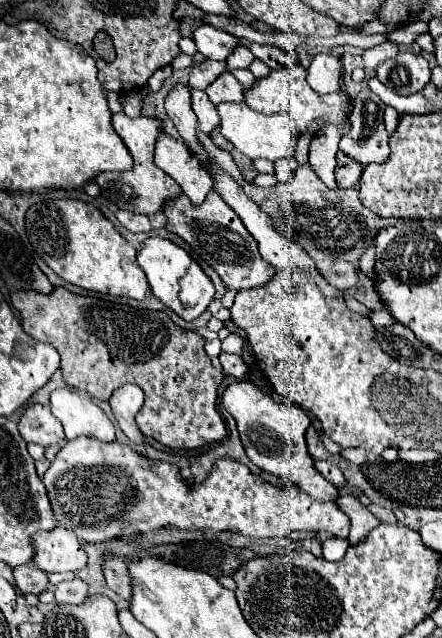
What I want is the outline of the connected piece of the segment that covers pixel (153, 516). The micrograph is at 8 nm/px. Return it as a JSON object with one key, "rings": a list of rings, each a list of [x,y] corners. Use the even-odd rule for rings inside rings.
{"rings":[[[74,439],[68,441],[56,459],[52,461],[50,469],[42,477],[48,499],[52,503],[52,511],[56,521],[72,531],[78,539],[100,543],[116,539],[118,535],[134,535],[134,533],[152,533],[160,527],[178,527],[178,529],[206,529],[206,531],[234,531],[246,537],[264,539],[264,511],[272,511],[272,519],[276,519],[276,537],[286,537],[290,531],[318,531],[332,537],[348,537],[350,533],[350,519],[344,515],[336,503],[316,503],[310,495],[300,491],[298,487],[278,489],[264,479],[252,475],[246,465],[240,465],[232,459],[218,459],[212,467],[208,479],[198,485],[190,487],[182,481],[180,471],[162,461],[152,461],[128,445],[118,441],[102,443],[96,439]]]}

